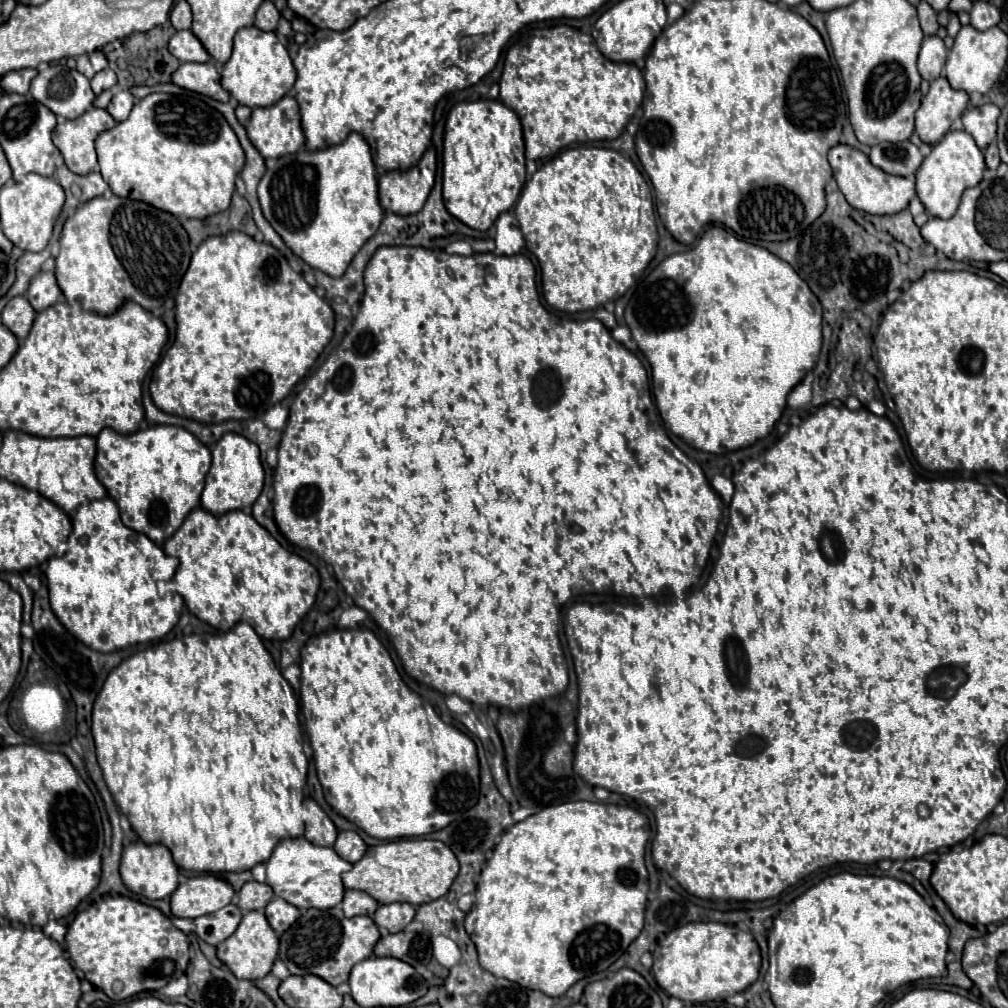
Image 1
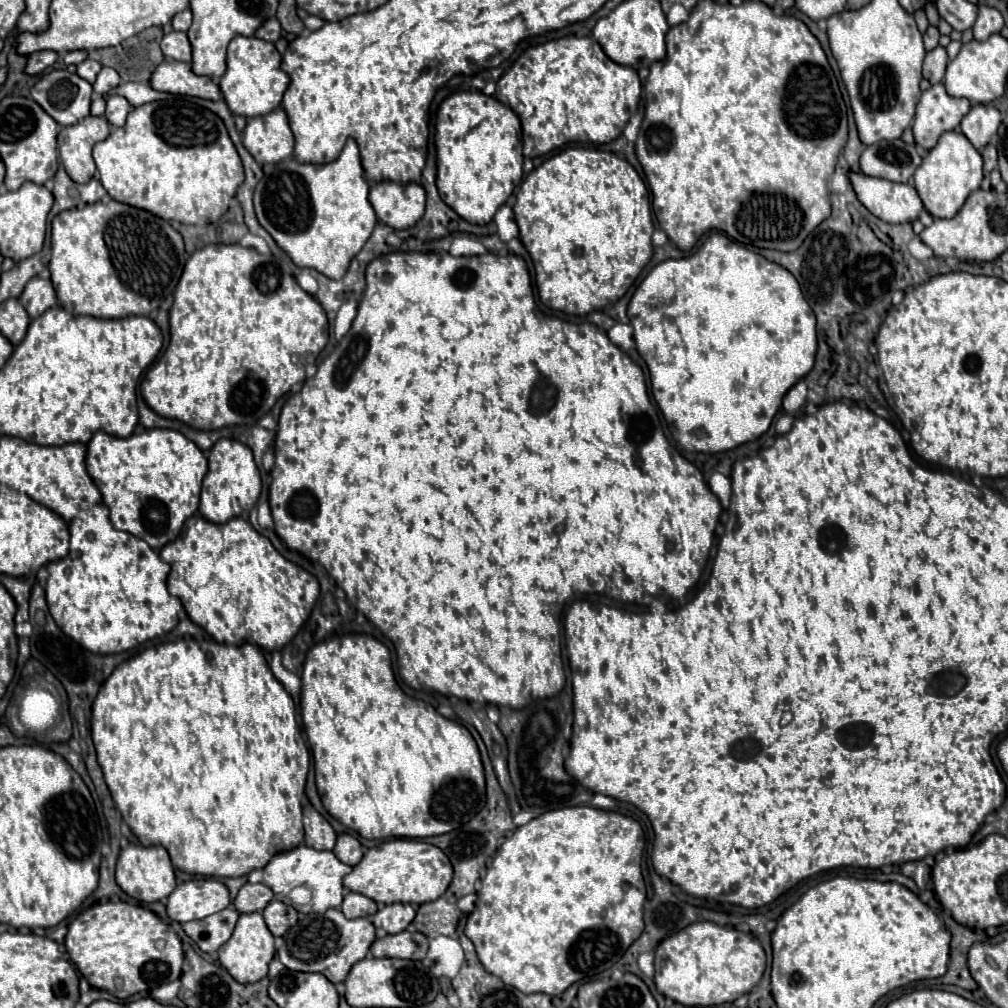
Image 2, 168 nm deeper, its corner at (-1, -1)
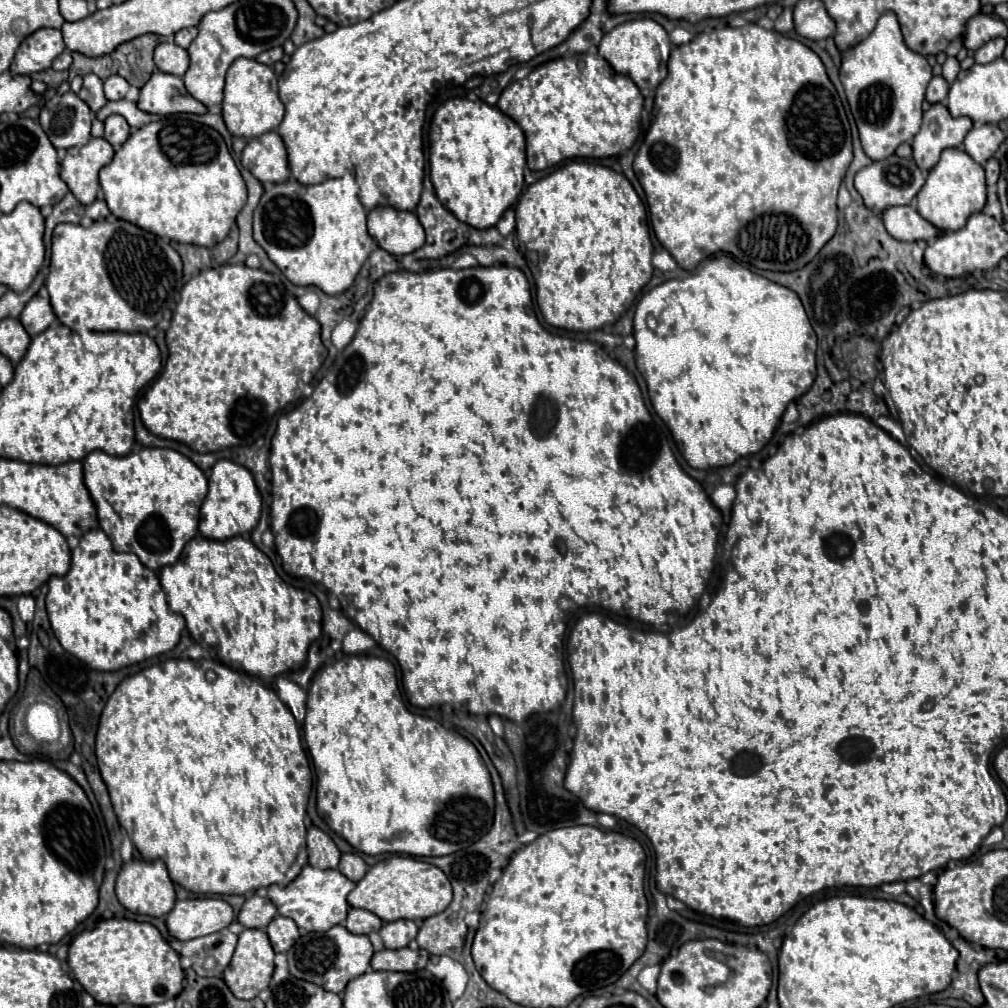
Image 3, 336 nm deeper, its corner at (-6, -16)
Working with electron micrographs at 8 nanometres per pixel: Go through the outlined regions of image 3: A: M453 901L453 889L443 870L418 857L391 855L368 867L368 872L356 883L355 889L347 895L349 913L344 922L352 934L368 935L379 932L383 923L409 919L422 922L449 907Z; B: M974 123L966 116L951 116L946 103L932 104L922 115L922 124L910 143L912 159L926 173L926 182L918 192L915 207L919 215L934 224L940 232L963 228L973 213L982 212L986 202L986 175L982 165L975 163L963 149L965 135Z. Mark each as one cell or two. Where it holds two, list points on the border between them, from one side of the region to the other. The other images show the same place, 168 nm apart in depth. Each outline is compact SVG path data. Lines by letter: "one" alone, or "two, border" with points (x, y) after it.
A: two, border (350, 907), (359, 907), (371, 911), (384, 922)
B: two, border (962, 148), (947, 147), (940, 154), (934, 166), (926, 173)

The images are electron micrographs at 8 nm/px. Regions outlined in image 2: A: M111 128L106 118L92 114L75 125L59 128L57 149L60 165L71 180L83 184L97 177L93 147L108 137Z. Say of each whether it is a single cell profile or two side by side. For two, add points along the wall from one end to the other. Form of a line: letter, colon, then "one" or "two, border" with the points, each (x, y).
A: one

